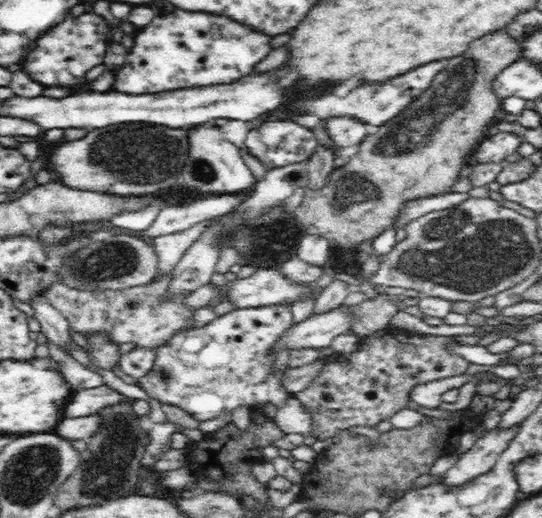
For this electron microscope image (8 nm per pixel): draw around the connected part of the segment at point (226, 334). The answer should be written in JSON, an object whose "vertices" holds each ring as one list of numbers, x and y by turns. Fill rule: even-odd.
{"vertices":[[285,304,285,306,259,306,259,308,236,308,235,310,223,314,223,316,213,320,211,323,207,323,202,327,192,327,191,329,182,331,181,334,173,336,172,340,166,346,159,348,155,353,155,360,153,368,145,375,138,379,140,388,147,392,147,396,151,400,157,400,161,406,167,407,177,407,181,410,186,410,191,413,192,417,195,417,198,421,202,420,213,420,213,418,219,418,223,414,226,416,231,416,237,408,247,408,247,410,257,412,252,412,253,417,263,417,265,406,273,406,275,408,281,408,289,402,289,398,293,397,293,394,287,391,287,387,283,385,283,376,285,376,286,370,275,370,275,364,277,364,277,354,273,352,277,342,281,340,281,336,293,326,293,313,291,312,292,304]]}

